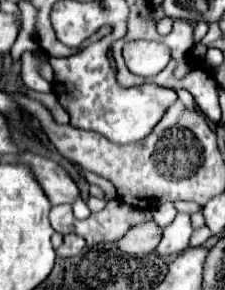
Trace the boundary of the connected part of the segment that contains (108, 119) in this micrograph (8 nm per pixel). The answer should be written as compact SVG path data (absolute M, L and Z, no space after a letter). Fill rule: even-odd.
M111 32L102 40L88 44L82 52L68 58L50 58L54 68L54 92L58 102L70 114L70 124L82 130L102 134L114 144L126 146L146 138L160 122L166 108L178 98L174 90L154 84L142 84L138 88L124 88L116 80L116 72L110 66L109 49L122 32Z

